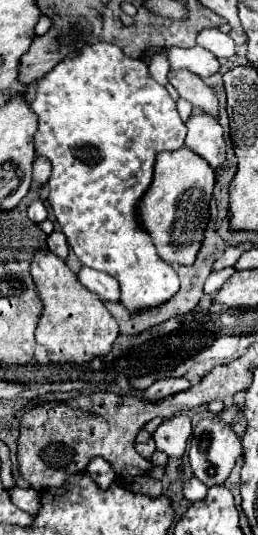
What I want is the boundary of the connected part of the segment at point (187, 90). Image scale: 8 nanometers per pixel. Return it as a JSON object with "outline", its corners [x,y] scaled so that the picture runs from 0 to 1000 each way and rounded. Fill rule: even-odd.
{"outline":[[[690,129],[651,136],[651,151],[674,159],[698,181],[729,185],[752,200],[775,200],[783,207],[845,219],[845,185],[837,174],[744,133]]]}

